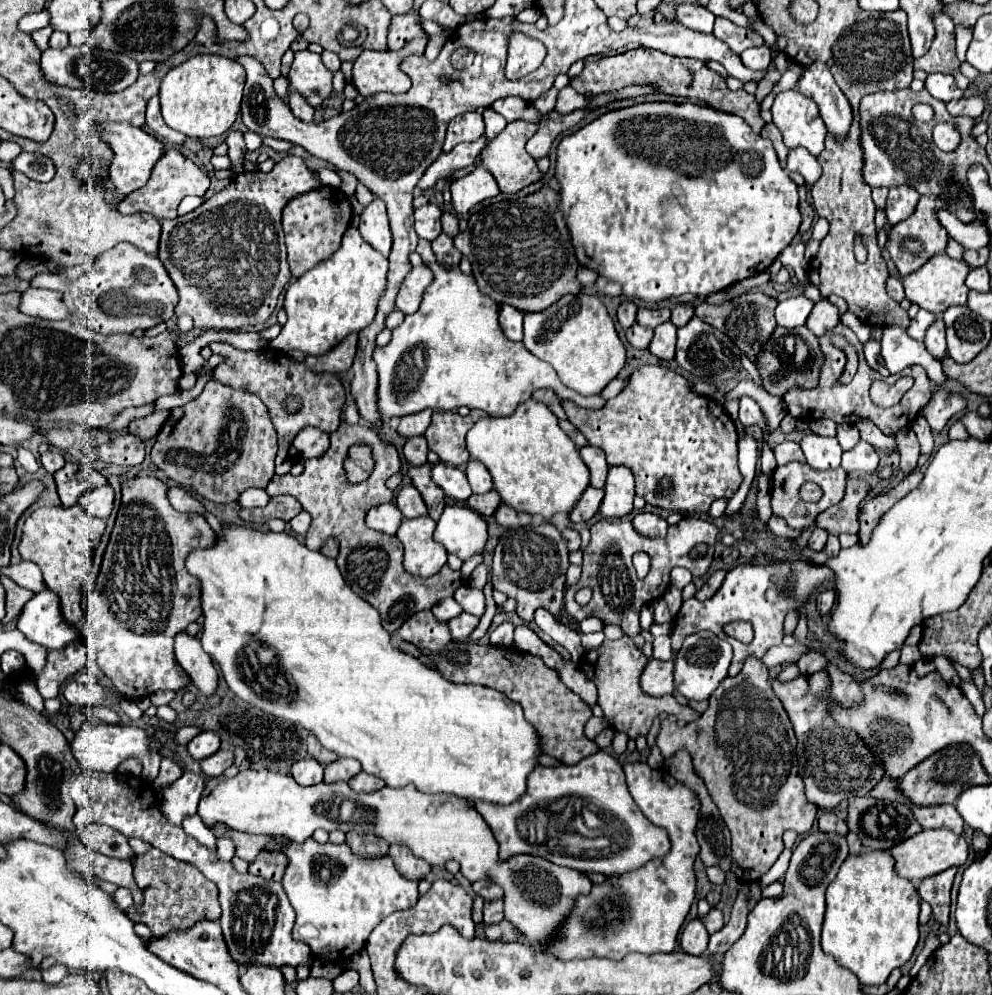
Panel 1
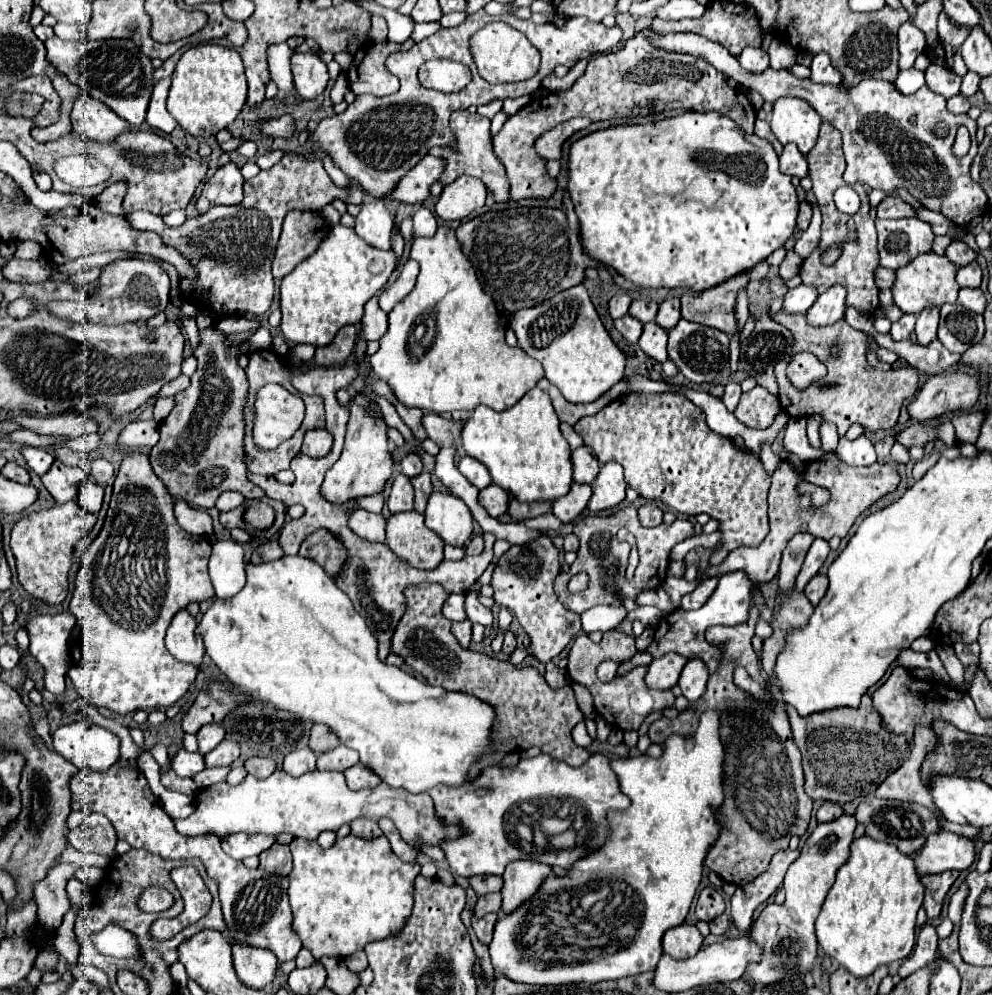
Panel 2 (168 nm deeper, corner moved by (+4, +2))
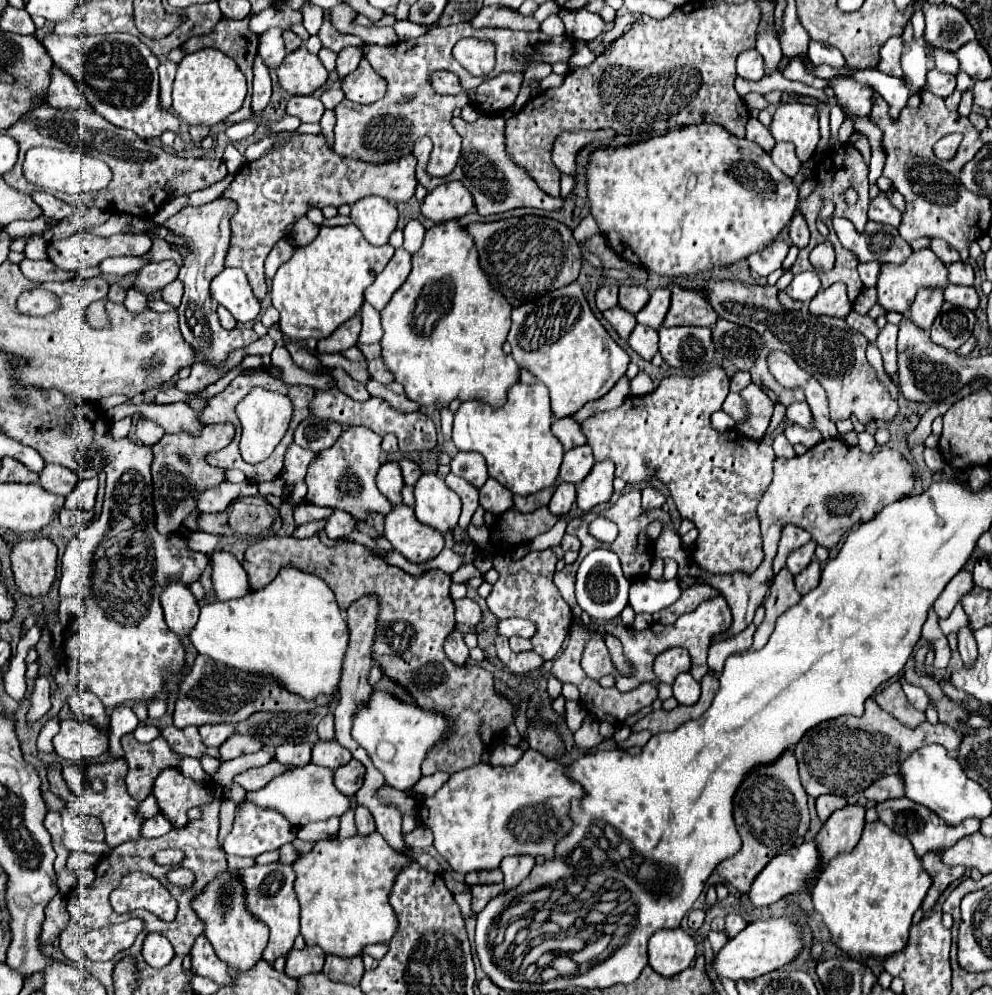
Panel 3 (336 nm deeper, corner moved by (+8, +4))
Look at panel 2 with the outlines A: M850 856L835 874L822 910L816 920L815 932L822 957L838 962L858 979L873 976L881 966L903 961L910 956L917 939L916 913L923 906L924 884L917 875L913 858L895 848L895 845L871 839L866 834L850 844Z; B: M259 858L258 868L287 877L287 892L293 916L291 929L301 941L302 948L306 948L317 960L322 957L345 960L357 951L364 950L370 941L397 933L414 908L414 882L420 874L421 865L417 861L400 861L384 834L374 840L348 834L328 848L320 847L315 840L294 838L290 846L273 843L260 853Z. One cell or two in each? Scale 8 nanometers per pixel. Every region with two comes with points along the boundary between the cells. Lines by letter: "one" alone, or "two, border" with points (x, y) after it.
A: one
B: two, border (290, 846), (292, 865), (287, 876)

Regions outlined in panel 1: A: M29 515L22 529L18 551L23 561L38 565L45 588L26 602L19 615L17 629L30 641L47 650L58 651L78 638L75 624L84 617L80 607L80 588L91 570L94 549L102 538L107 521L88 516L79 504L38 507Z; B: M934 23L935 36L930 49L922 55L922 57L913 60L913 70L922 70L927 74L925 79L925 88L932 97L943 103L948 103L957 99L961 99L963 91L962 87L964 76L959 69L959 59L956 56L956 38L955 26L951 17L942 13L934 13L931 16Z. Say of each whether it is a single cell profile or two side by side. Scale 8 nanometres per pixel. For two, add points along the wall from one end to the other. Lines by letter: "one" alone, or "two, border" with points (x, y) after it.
A: two, border (45, 588), (47, 587), (57, 596), (61, 616), (74, 625)
B: two, border (927, 74), (929, 72), (948, 73), (953, 77), (958, 87)

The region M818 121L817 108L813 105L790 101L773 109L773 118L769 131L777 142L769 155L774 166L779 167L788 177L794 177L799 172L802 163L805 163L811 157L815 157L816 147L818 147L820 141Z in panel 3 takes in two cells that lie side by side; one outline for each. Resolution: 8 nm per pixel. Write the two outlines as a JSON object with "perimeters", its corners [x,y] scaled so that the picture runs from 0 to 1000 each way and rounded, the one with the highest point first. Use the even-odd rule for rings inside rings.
{"perimeters":[[[[796,102],[779,110],[775,132],[783,143],[796,143],[801,146],[802,157],[808,165],[822,158],[827,142],[825,122],[822,107]]],[[[782,143],[780,149],[775,153],[780,167],[798,179],[807,169],[807,163],[801,154],[801,146],[796,143]]]]}

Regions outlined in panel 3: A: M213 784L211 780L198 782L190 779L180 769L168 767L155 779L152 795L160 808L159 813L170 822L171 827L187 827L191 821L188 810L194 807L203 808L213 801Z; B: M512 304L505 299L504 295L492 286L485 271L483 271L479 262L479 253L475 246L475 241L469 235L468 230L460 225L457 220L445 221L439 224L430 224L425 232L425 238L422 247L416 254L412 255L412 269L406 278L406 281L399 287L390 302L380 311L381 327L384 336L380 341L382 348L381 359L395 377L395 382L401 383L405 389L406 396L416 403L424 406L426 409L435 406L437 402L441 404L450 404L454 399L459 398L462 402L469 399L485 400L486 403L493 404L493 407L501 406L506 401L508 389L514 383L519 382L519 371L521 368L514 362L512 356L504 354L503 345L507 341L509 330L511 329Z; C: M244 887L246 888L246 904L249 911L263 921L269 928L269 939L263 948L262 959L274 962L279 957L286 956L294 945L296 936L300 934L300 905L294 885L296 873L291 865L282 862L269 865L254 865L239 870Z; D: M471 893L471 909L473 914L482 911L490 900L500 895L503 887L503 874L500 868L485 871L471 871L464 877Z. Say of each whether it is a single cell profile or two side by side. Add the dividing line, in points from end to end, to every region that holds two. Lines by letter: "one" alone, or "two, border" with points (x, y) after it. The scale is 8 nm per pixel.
A: one
B: one
C: one
D: two, border (502, 884), (484, 883), (471, 884), (469, 886)

